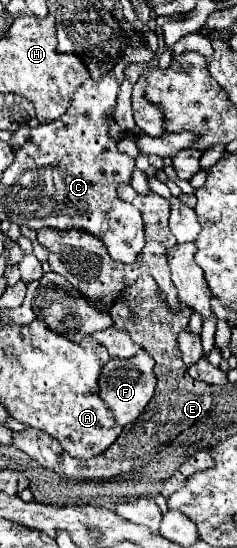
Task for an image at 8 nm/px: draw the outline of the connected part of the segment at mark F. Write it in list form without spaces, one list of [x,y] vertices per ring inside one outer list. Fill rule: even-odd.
[[[144,349],[132,359],[116,359],[116,357],[112,357],[102,367],[100,379],[98,379],[100,397],[112,409],[116,423],[128,425],[128,423],[136,421],[136,417],[144,411],[144,407],[152,399],[154,387],[156,387],[156,375],[154,375],[152,369],[154,369],[154,361]]]

